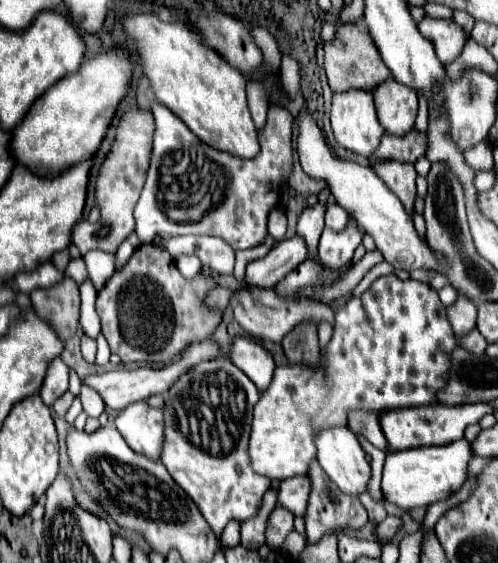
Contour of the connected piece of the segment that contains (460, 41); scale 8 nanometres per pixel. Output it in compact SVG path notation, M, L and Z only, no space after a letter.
M425 17L417 27L421 35L435 45L435 53L443 65L453 63L453 59L461 55L461 47L467 41L467 33L453 19Z

